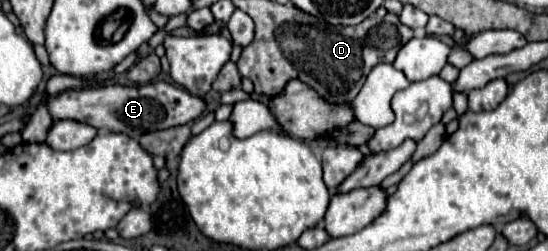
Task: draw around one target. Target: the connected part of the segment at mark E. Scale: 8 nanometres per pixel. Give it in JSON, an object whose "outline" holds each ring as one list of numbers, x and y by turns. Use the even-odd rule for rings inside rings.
{"outline":[[153,81,147,85,99,85,99,87,87,87,87,89,71,89,63,91,57,97,47,101,47,111,53,121,79,121,85,125,91,125,95,129,109,129,113,133,125,133,131,139,139,139,143,133,149,131,161,131,177,125,185,125,189,121,195,121,205,109,205,103,201,97,191,95,189,91,169,85,165,81]]}

